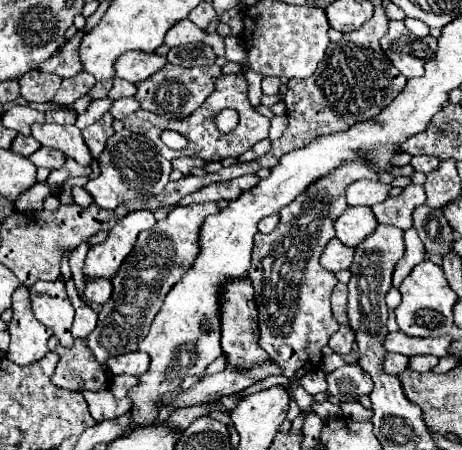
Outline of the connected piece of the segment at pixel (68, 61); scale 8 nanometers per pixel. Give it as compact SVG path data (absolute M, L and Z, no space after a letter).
M78 32L74 38L70 38L64 44L64 50L60 54L54 54L52 58L44 60L38 70L48 72L48 74L58 74L60 78L72 78L74 74L82 72L80 60L78 60L78 46L82 40L82 32Z

